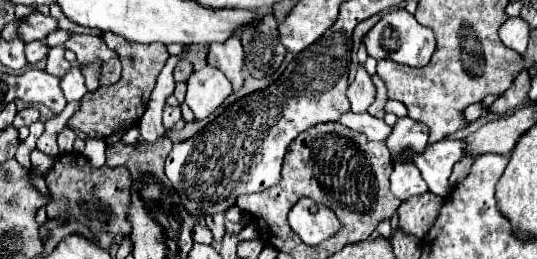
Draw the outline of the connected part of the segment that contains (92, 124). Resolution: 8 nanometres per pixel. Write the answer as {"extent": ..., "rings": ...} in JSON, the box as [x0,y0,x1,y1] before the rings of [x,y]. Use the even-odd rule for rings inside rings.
{"extent":[74,33,170,139],"rings":[[[104,33],[104,41],[110,49],[114,49],[120,55],[122,77],[114,85],[98,87],[96,91],[86,93],[80,101],[78,111],[74,113],[74,127],[84,131],[88,137],[98,137],[98,139],[106,139],[118,127],[132,125],[142,117],[142,113],[146,111],[150,91],[156,85],[156,77],[170,57],[167,47],[161,43],[134,43],[122,39],[114,33]]]}

